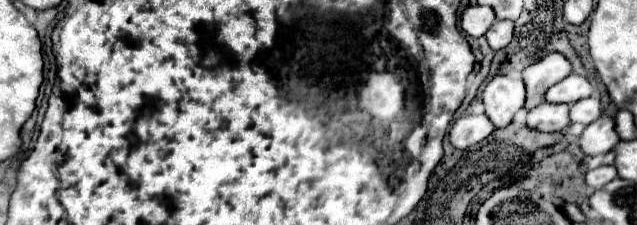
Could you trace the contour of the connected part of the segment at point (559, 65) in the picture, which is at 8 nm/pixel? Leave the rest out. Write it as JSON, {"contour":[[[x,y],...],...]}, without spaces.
{"contour":[[[552,52],[548,56],[544,56],[542,60],[538,60],[536,64],[526,66],[522,72],[522,80],[526,86],[524,112],[528,112],[528,110],[536,108],[540,102],[544,102],[544,94],[548,92],[548,88],[554,86],[556,82],[560,82],[562,78],[566,78],[570,72],[572,72],[570,62],[558,52]]]}

